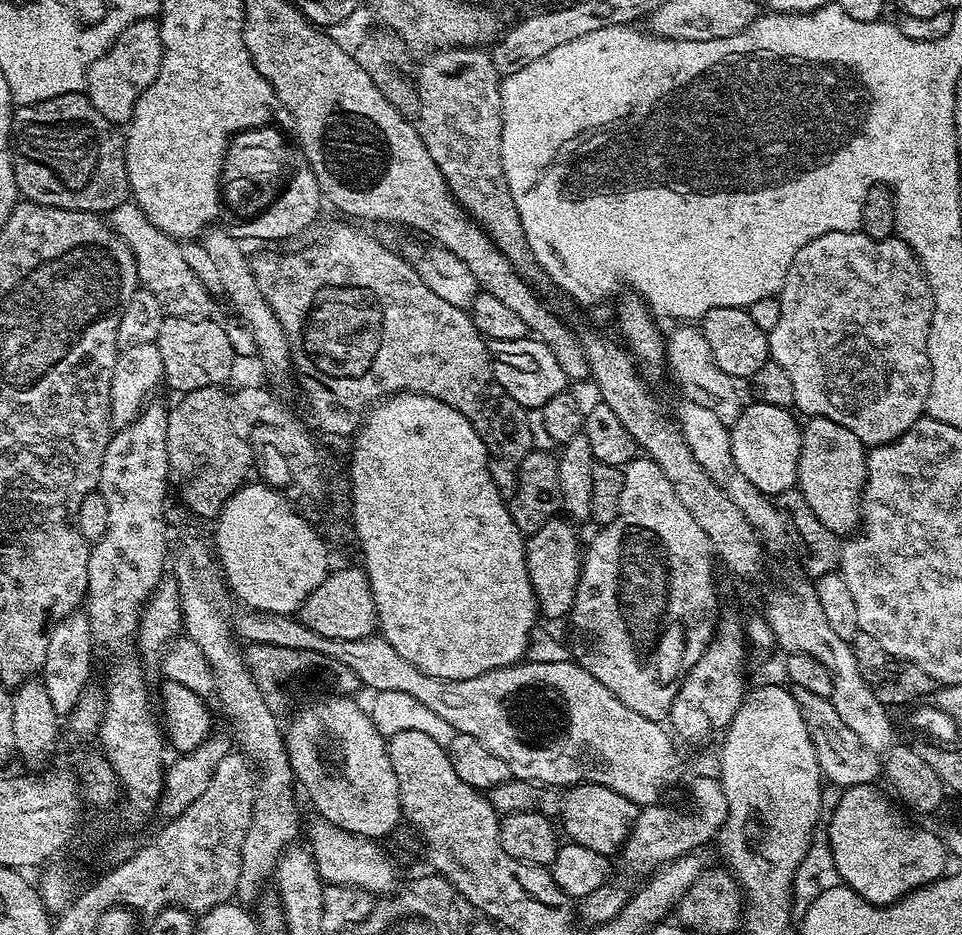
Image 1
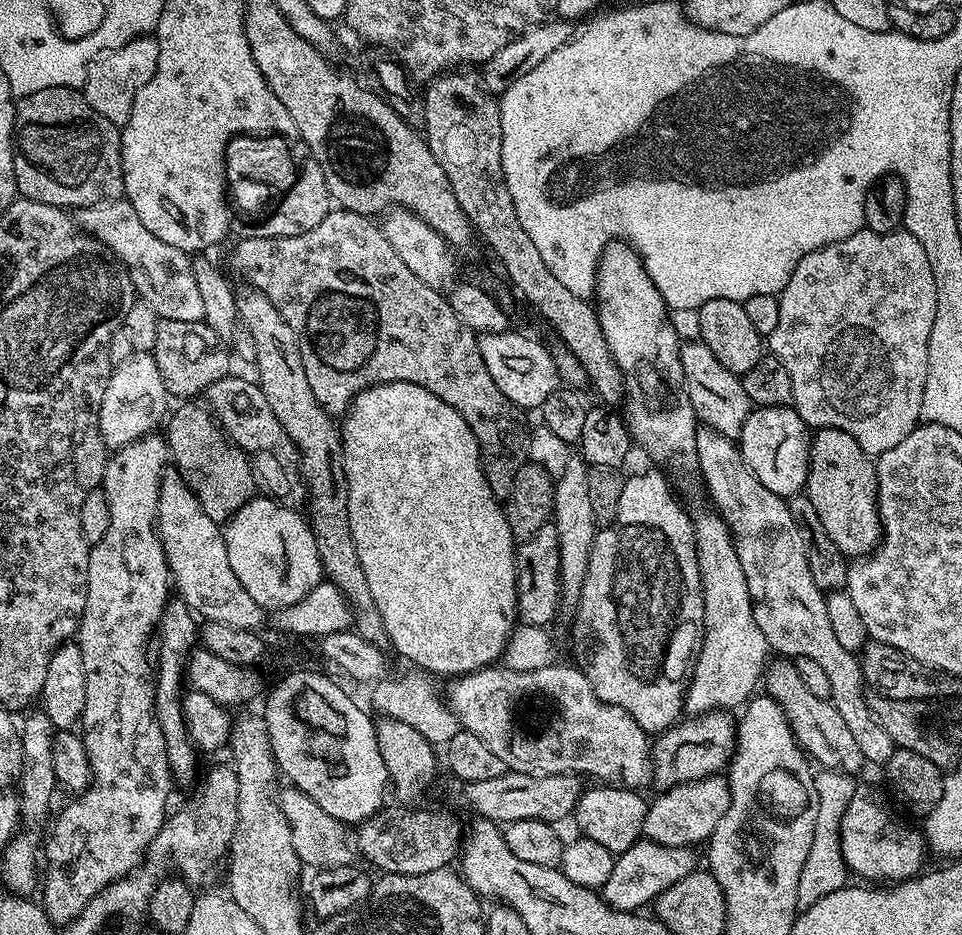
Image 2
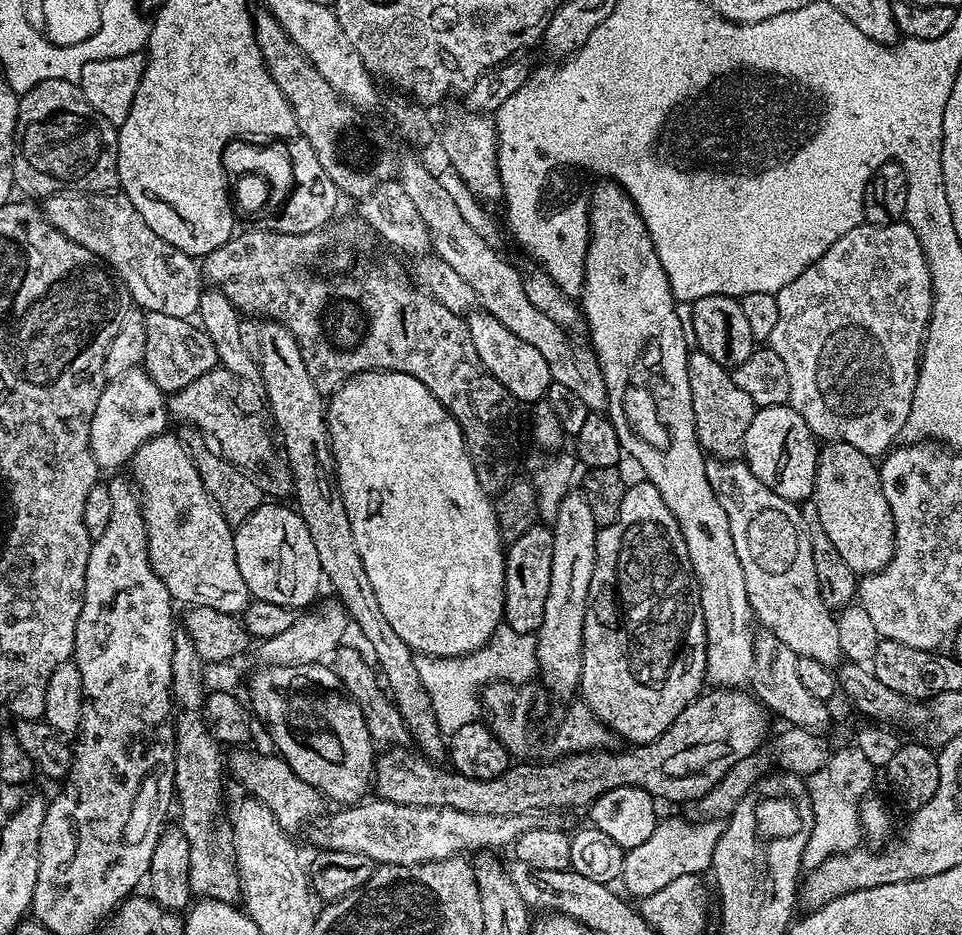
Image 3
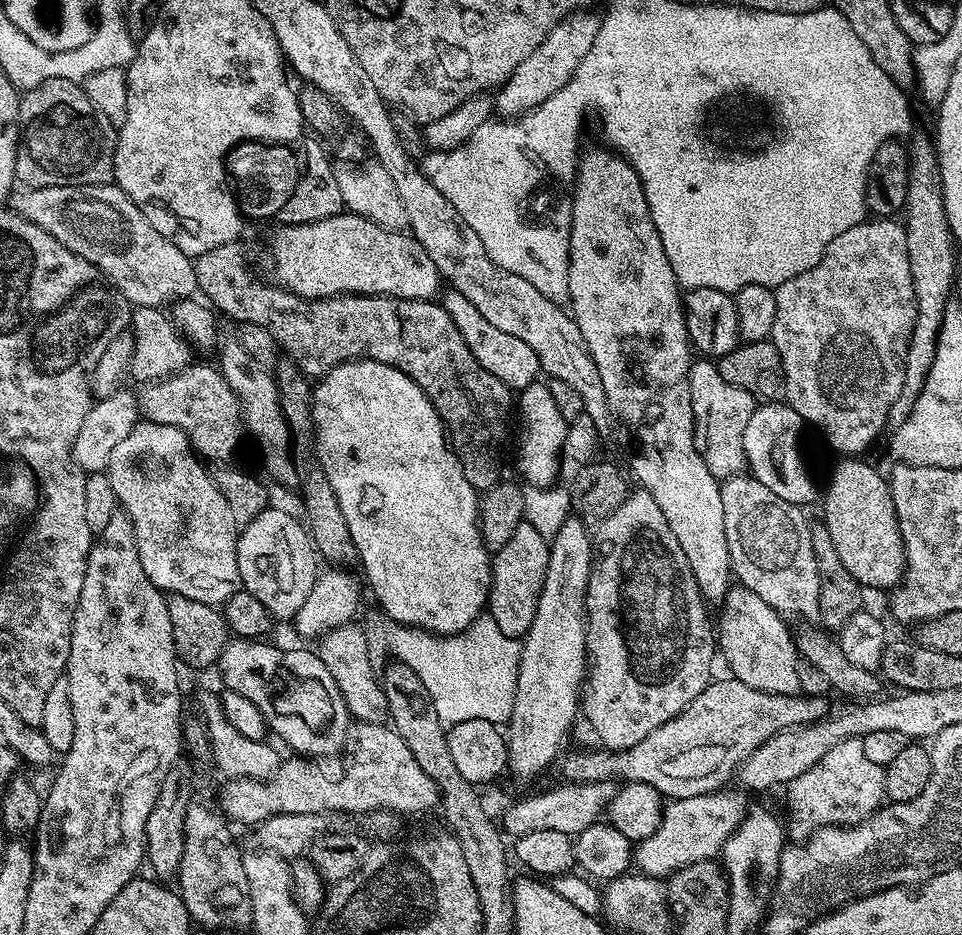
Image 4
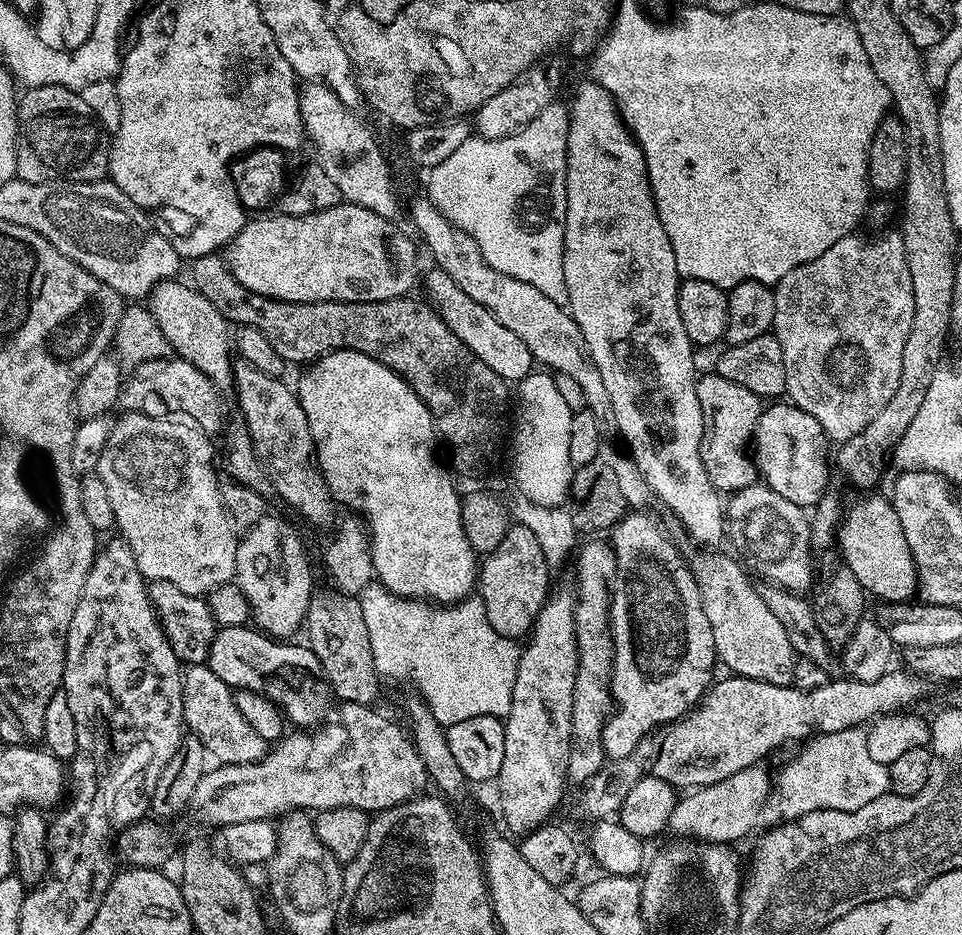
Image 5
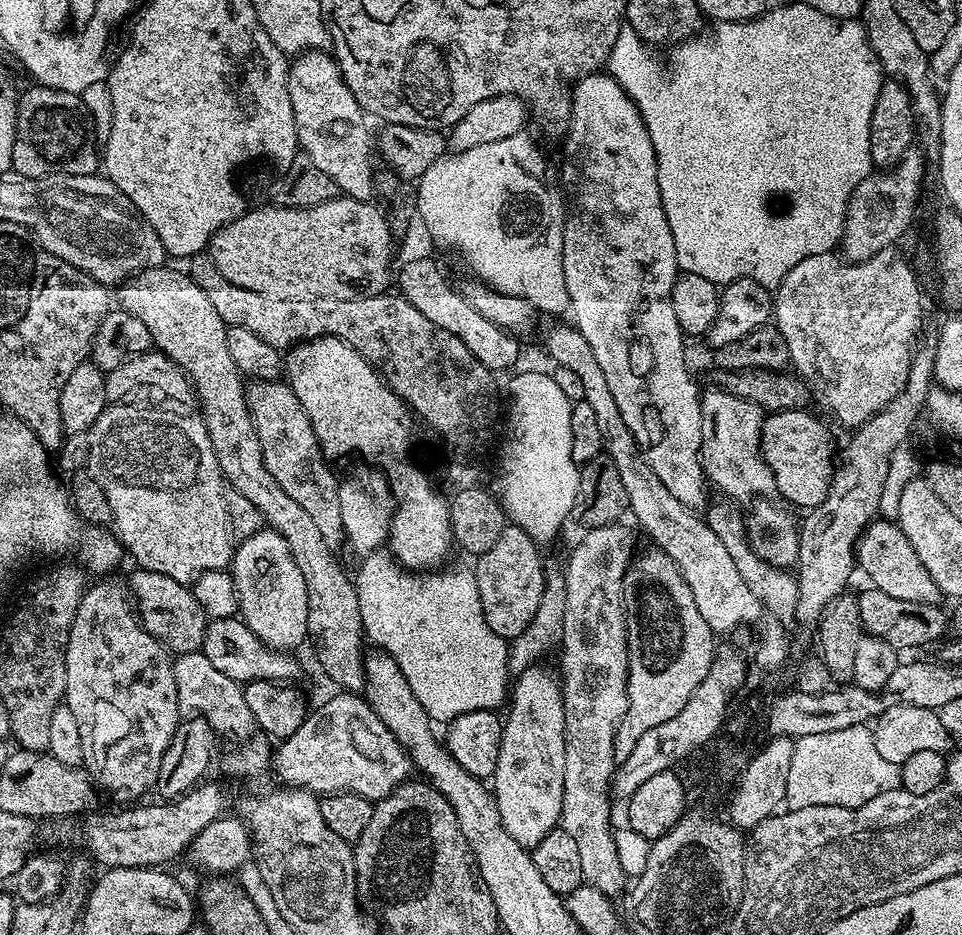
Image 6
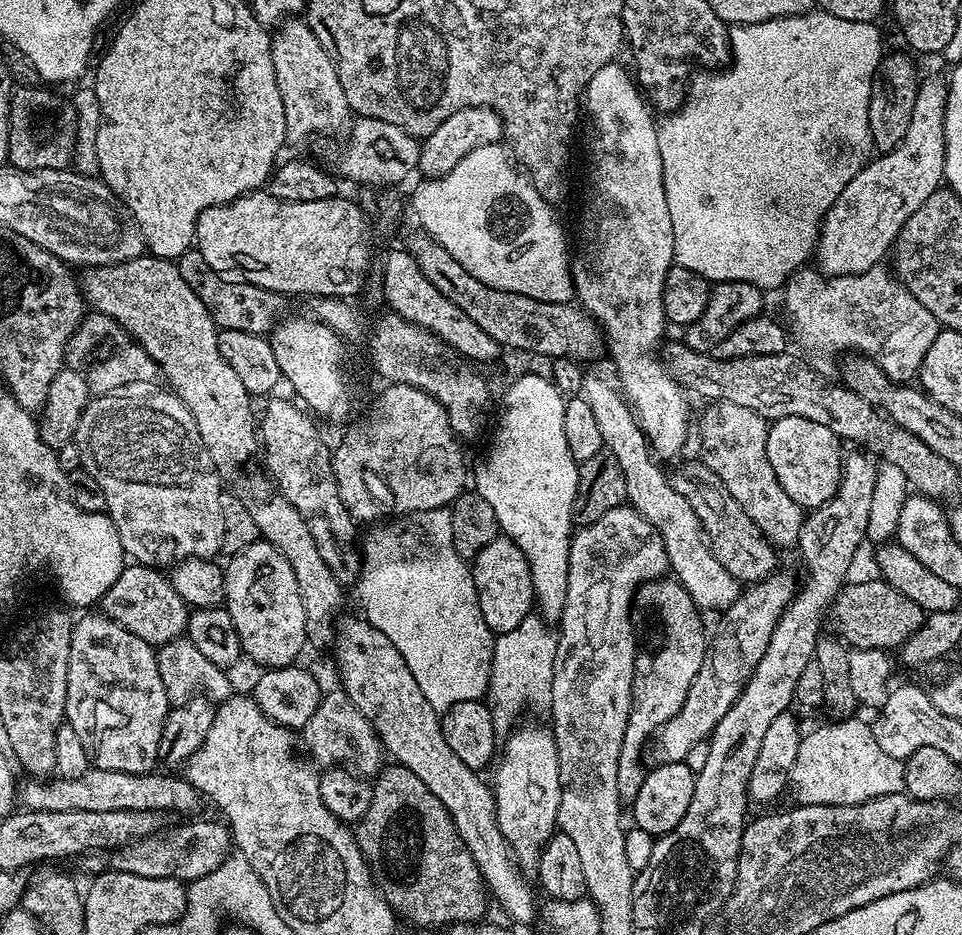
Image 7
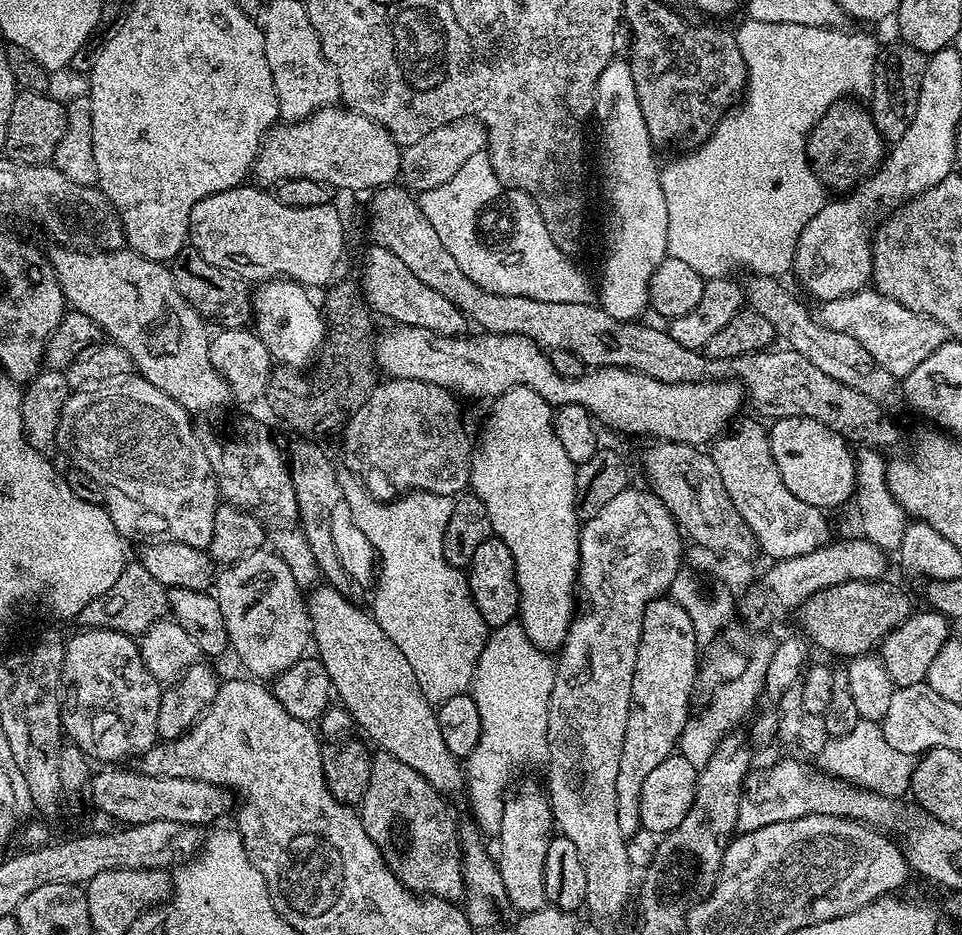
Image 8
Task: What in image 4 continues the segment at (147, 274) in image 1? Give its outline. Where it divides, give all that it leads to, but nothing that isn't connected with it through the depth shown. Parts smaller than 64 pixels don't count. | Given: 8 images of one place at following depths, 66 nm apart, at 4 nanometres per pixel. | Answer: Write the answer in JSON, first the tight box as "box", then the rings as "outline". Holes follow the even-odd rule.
{"box":[11,183,197,309],"outline":[[[115,183],[98,186],[42,186],[24,188],[11,197],[11,211],[42,226],[58,238],[66,250],[86,258],[137,308],[163,309],[173,301],[191,297],[197,291],[193,257],[162,238]]]}

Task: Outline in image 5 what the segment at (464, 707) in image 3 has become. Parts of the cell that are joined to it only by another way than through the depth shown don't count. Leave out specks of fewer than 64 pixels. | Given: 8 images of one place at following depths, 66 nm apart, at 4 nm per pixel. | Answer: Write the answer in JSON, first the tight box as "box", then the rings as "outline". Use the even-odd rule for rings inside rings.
{"box":[358,582,521,726],"outline":[[[379,582],[369,584],[360,593],[358,599],[362,606],[362,619],[366,621],[366,630],[370,634],[370,650],[374,650],[374,666],[381,677],[388,678],[388,676],[397,676],[400,680],[409,680],[416,687],[413,688],[415,695],[421,696],[427,702],[430,714],[434,714],[434,718],[438,718],[438,722],[445,726],[453,724],[454,722],[462,722],[466,718],[478,718],[479,716],[507,718],[510,714],[510,702],[514,698],[514,678],[518,674],[518,662],[520,661],[521,649],[518,647],[517,641],[498,634],[498,630],[494,630],[494,626],[490,626],[490,618],[486,618],[486,606],[481,600],[478,598],[465,598],[459,604],[433,606],[431,603],[422,600],[409,600],[395,596],[395,594],[388,591]]]}

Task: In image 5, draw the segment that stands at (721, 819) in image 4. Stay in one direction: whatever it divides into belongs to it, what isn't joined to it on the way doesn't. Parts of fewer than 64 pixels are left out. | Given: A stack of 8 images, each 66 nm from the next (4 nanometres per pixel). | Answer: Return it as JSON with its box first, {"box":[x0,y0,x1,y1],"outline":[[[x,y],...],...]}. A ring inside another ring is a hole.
{"box":[667,766,773,845],"outline":[[[753,766],[738,770],[738,774],[726,778],[722,782],[681,795],[674,806],[674,814],[670,814],[667,831],[669,833],[673,832],[673,837],[676,838],[707,840],[709,844],[735,845],[737,843],[735,840],[742,839],[759,822],[760,811],[763,810],[764,803],[768,800],[768,791],[771,793],[773,788],[773,777],[768,777],[768,772],[764,769],[764,766]]]}

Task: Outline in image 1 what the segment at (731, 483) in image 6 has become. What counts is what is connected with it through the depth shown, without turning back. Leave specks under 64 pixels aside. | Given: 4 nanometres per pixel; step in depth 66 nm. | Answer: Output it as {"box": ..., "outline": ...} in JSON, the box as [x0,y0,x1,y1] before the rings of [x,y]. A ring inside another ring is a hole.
{"box":[666,322,742,425],"outline":[[[684,322],[672,333],[666,336],[666,364],[672,367],[672,376],[676,384],[681,388],[683,399],[698,402],[705,410],[710,410],[723,424],[732,425],[740,417],[742,401],[740,392],[736,389],[737,381],[718,362],[714,362],[714,353],[710,351],[710,345],[706,343],[704,333],[699,327]]]}

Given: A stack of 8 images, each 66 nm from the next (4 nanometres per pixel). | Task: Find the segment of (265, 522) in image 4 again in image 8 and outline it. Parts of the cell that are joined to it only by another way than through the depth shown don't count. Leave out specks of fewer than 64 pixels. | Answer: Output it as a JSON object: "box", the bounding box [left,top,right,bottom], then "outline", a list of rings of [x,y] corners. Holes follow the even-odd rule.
{"box":[214,550,310,678],"outline":[[[261,550],[242,558],[238,562],[219,569],[214,585],[214,595],[226,622],[226,634],[231,651],[249,668],[256,678],[274,678],[284,672],[294,662],[298,662],[310,648],[310,625],[305,593],[298,586],[290,566],[282,562],[275,551]]]}

